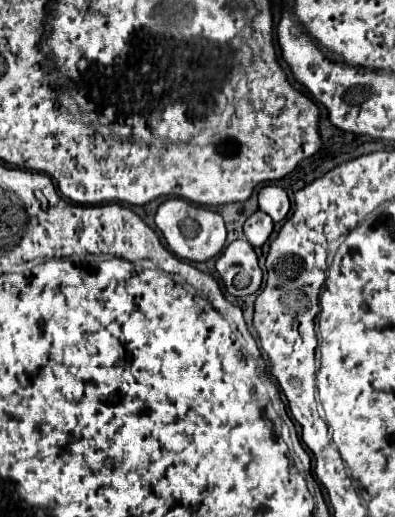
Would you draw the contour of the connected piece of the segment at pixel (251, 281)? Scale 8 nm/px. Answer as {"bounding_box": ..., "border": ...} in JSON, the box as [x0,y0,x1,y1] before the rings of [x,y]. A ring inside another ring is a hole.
{"bounding_box":[216,240,262,298],"border":[[[234,240],[216,260],[216,270],[224,280],[226,292],[242,298],[260,290],[262,270],[254,248],[246,240]]]}

